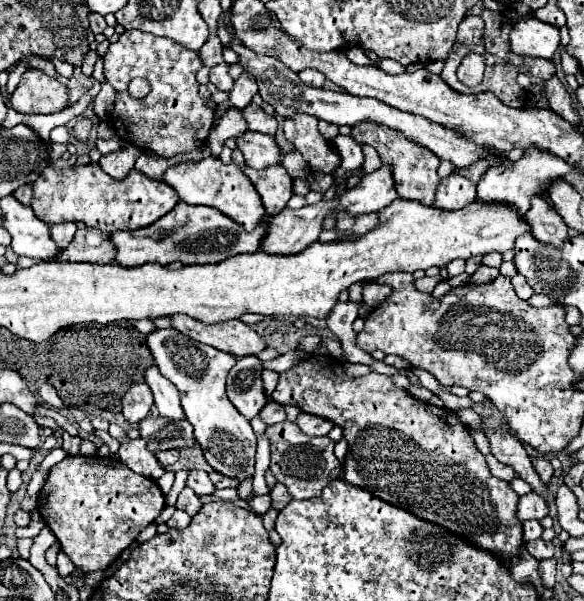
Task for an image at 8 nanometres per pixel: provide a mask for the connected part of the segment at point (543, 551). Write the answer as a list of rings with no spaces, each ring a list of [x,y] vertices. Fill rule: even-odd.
[[[535,539],[535,541],[529,541],[527,545],[527,551],[537,559],[537,561],[543,561],[543,559],[551,559],[555,555],[555,547],[551,541],[543,541],[543,539]]]

